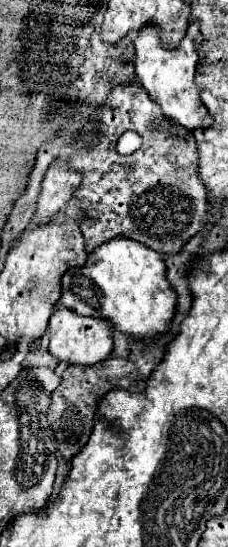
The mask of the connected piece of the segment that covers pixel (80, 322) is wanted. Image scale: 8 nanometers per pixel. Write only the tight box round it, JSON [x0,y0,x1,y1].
[49,304,113,366]

